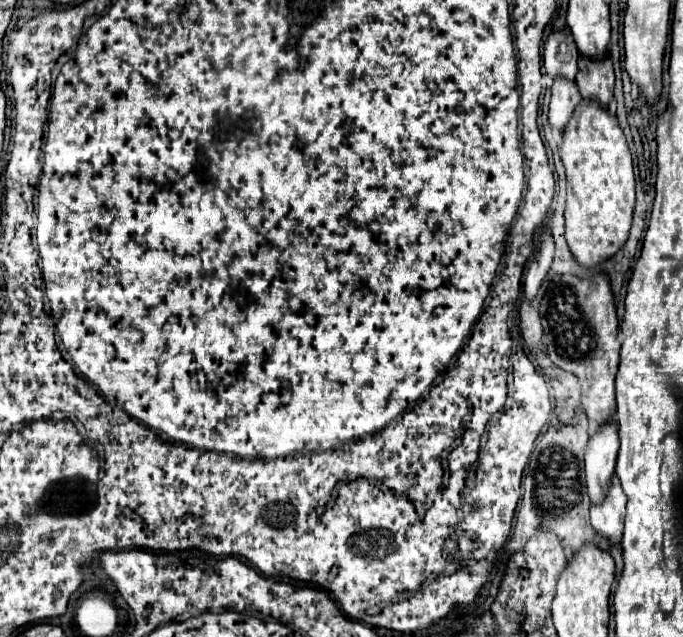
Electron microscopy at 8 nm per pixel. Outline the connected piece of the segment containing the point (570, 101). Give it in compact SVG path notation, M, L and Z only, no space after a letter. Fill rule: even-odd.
M554 79L552 85L552 99L550 99L550 111L548 119L554 131L562 133L574 107L582 101L582 95L576 87L576 83L570 83L568 79Z

